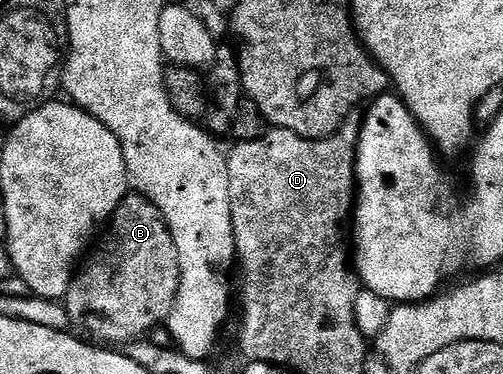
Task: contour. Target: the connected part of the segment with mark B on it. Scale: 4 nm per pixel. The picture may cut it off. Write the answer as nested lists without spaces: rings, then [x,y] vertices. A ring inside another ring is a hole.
[[[130,193],[115,209],[113,218],[107,224],[109,236],[92,248],[91,254],[80,264],[74,274],[71,285],[63,300],[70,324],[78,332],[92,337],[101,345],[128,345],[140,340],[152,327],[157,327],[168,320],[177,300],[177,290],[181,284],[181,266],[177,260],[177,247],[173,244],[171,233],[155,205],[142,195]]]

